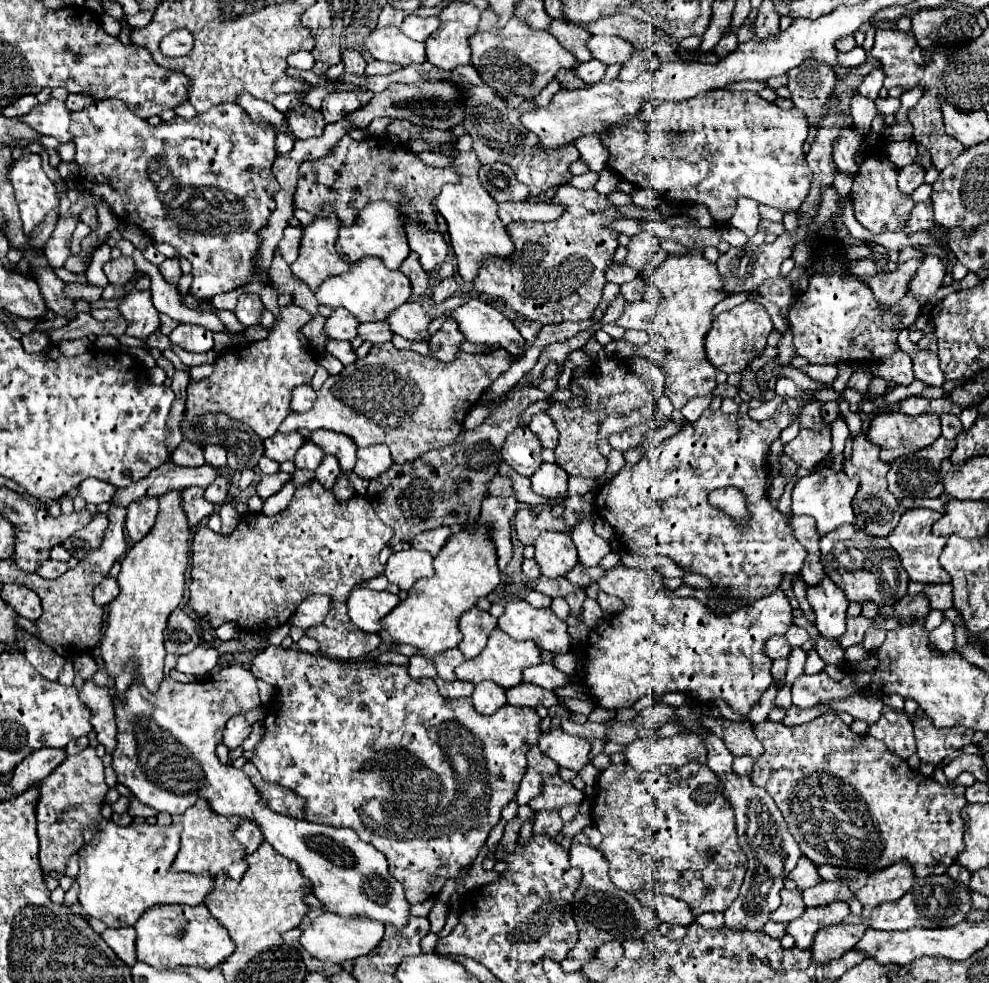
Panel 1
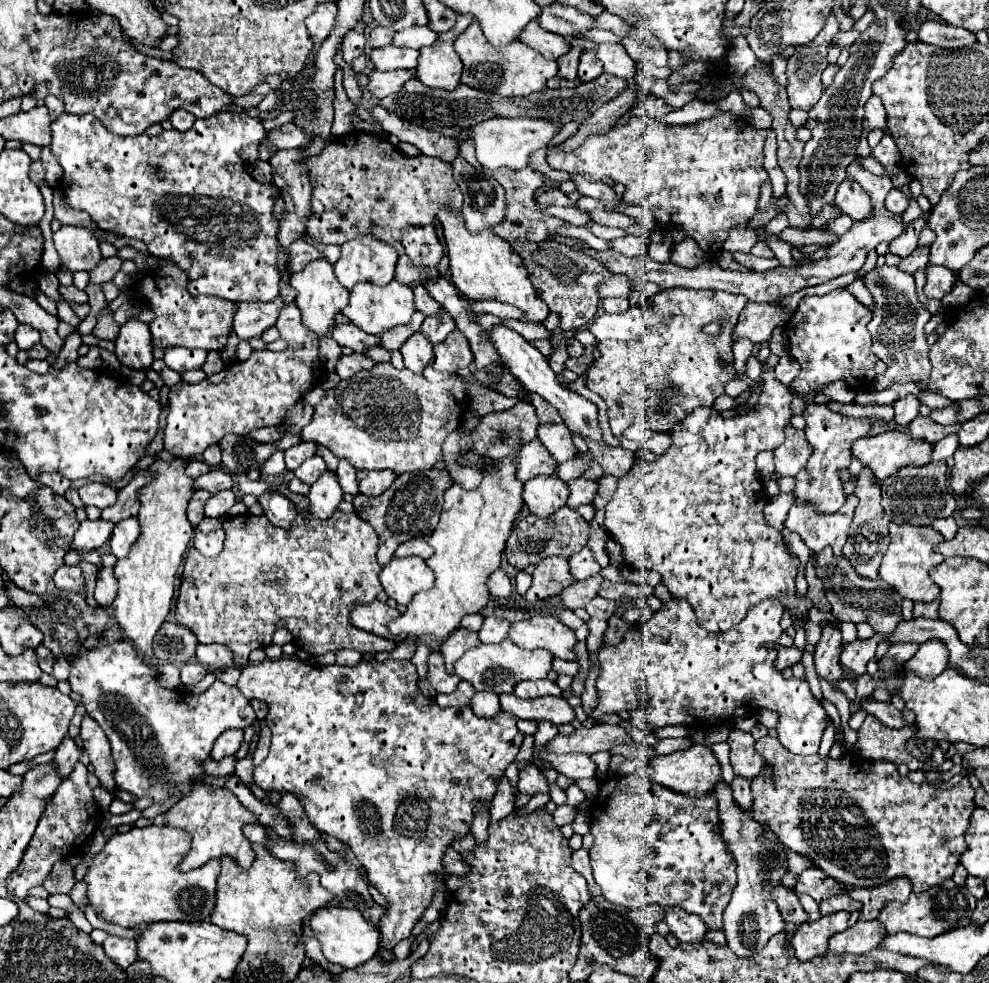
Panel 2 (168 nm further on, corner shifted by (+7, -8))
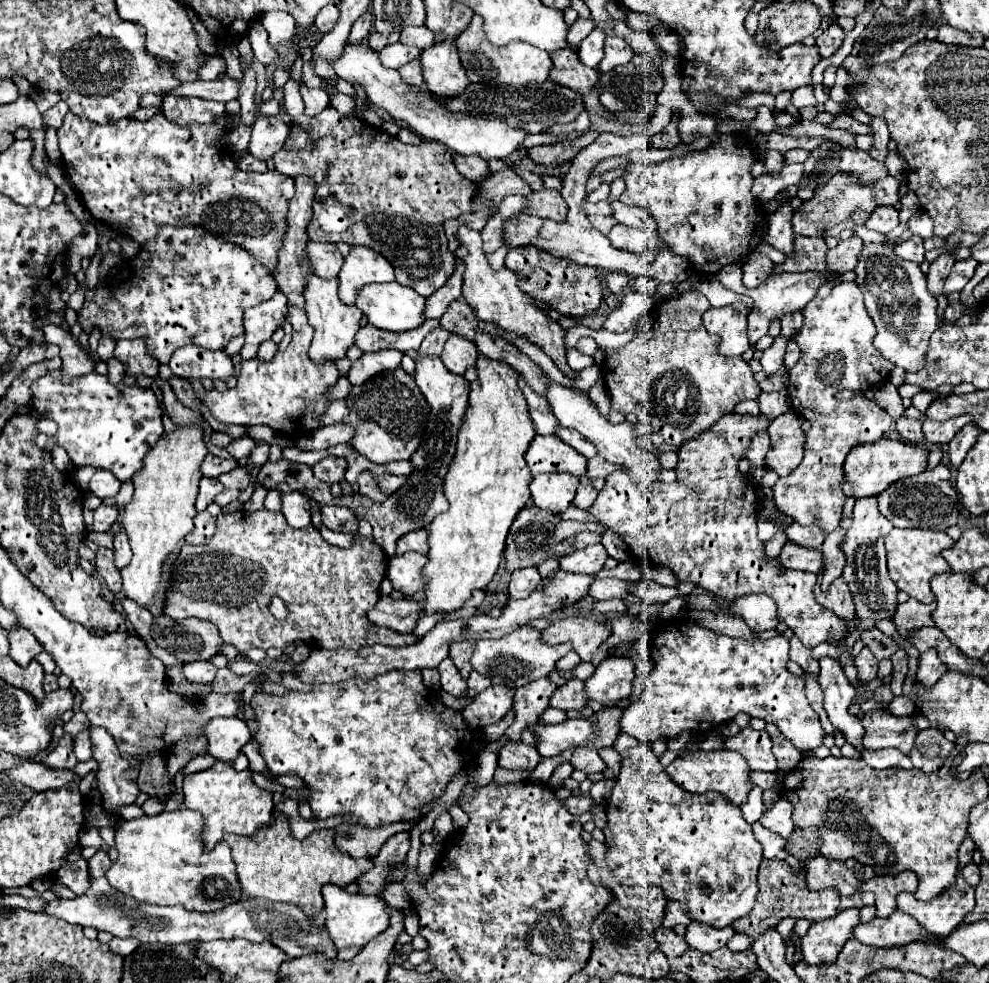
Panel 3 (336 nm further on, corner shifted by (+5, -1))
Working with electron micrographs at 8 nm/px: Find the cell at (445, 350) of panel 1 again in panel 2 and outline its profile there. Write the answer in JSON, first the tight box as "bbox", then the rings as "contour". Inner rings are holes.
{"bbox":[431,330,473,372],"contour":[[[453,330],[453,334],[445,338],[445,342],[433,348],[431,366],[439,372],[457,372],[461,368],[467,368],[471,362],[473,352],[469,348],[467,338],[459,330]]]}

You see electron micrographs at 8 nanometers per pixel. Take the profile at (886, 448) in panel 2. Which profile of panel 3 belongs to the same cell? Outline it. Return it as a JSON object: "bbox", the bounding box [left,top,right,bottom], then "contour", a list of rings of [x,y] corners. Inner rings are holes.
{"bbox":[843,437,929,499],"contour":[[[883,437],[871,445],[859,445],[845,459],[843,469],[847,475],[847,483],[843,483],[843,493],[847,497],[855,497],[855,499],[875,497],[881,491],[885,491],[887,487],[891,487],[891,483],[923,473],[927,467],[927,455],[929,455],[929,451],[925,451],[921,445],[893,441],[887,437]]]}

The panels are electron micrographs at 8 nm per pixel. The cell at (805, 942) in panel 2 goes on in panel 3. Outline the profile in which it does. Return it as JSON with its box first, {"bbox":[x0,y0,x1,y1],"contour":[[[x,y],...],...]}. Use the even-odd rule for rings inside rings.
{"bbox":[801,909,859,965],"contour":[[[859,909],[839,911],[833,919],[813,923],[801,939],[803,959],[809,965],[835,963],[843,945],[853,937],[851,931],[859,925]]]}

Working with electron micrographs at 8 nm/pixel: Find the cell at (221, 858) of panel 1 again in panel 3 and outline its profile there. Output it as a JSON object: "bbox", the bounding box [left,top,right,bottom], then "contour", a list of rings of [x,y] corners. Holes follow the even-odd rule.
{"bbox":[183,761,273,851],"contour":[[[215,761],[215,765],[205,771],[185,775],[183,795],[185,807],[195,809],[205,817],[205,851],[211,851],[227,831],[237,835],[253,835],[257,827],[267,825],[273,819],[273,793],[255,785],[253,771],[235,771],[231,761]]]}

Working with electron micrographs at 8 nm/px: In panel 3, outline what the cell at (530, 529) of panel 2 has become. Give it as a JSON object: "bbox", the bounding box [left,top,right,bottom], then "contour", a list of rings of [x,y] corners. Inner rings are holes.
{"bbox":[505,505,601,573],"contour":[[[535,505],[531,507],[523,507],[511,529],[509,529],[509,535],[507,535],[507,545],[505,545],[505,571],[507,573],[513,573],[517,569],[525,569],[525,567],[537,567],[539,563],[543,563],[545,559],[549,557],[563,557],[563,555],[569,555],[577,549],[581,549],[581,545],[593,545],[593,543],[601,543],[601,535],[597,533],[591,533],[591,531],[581,531],[577,535],[573,535],[571,539],[567,541],[557,541],[555,539],[555,525],[561,521],[561,517],[553,511],[545,511],[545,509],[539,509]]]}

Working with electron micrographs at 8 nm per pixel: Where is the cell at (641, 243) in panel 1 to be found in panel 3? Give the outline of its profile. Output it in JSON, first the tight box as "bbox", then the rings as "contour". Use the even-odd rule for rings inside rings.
{"bbox":[609,223,647,253],"contour":[[[617,223],[611,231],[609,231],[609,241],[615,249],[621,251],[631,251],[631,253],[645,253],[647,249],[647,233],[635,227],[627,227]]]}

